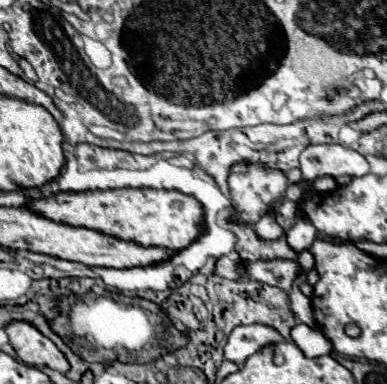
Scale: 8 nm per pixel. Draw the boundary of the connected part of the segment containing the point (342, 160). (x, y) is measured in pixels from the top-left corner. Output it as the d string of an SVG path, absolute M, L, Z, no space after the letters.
M308 145L300 155L300 169L306 181L314 181L322 175L366 175L370 165L364 155L344 145Z

